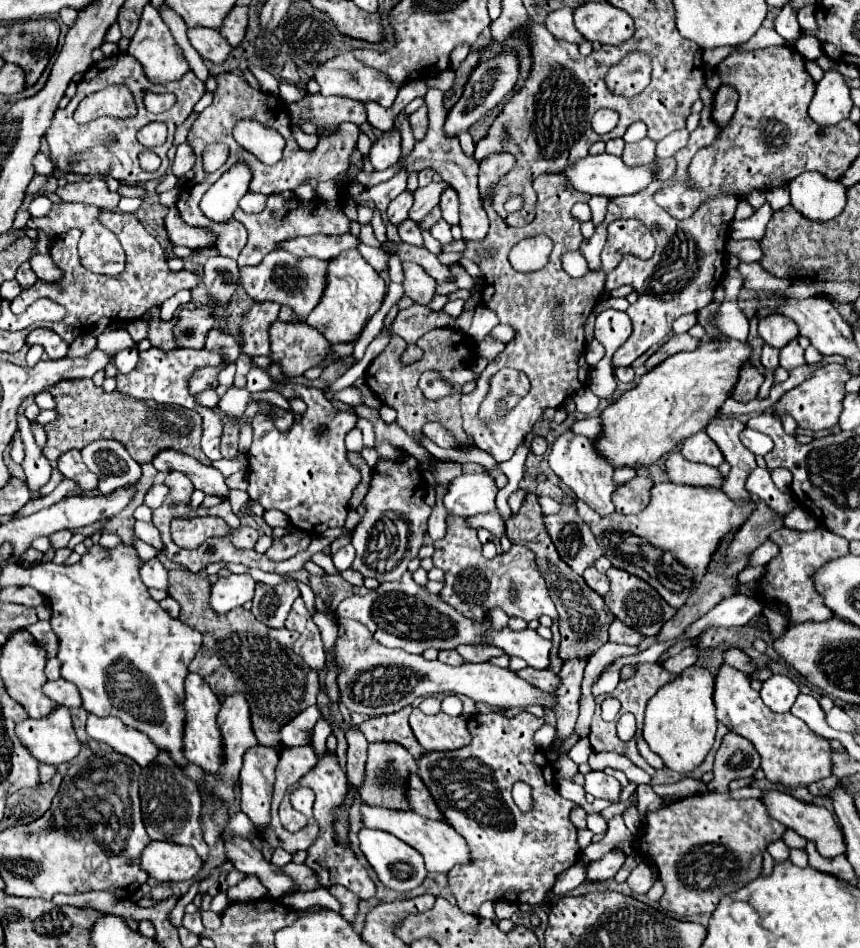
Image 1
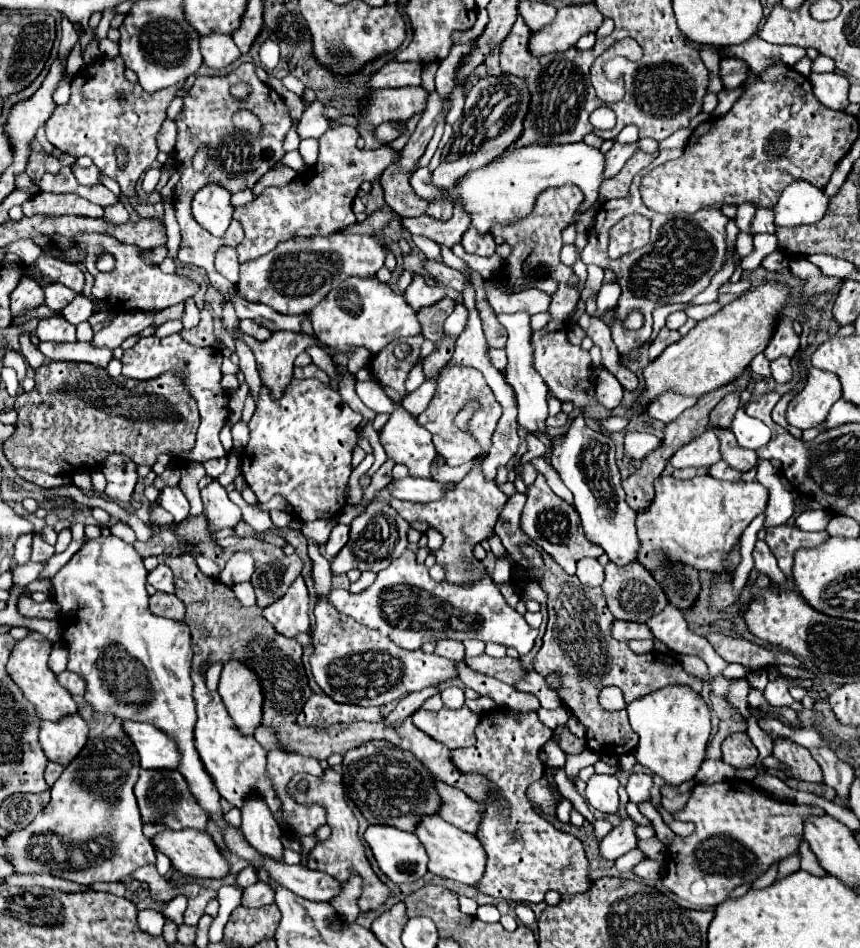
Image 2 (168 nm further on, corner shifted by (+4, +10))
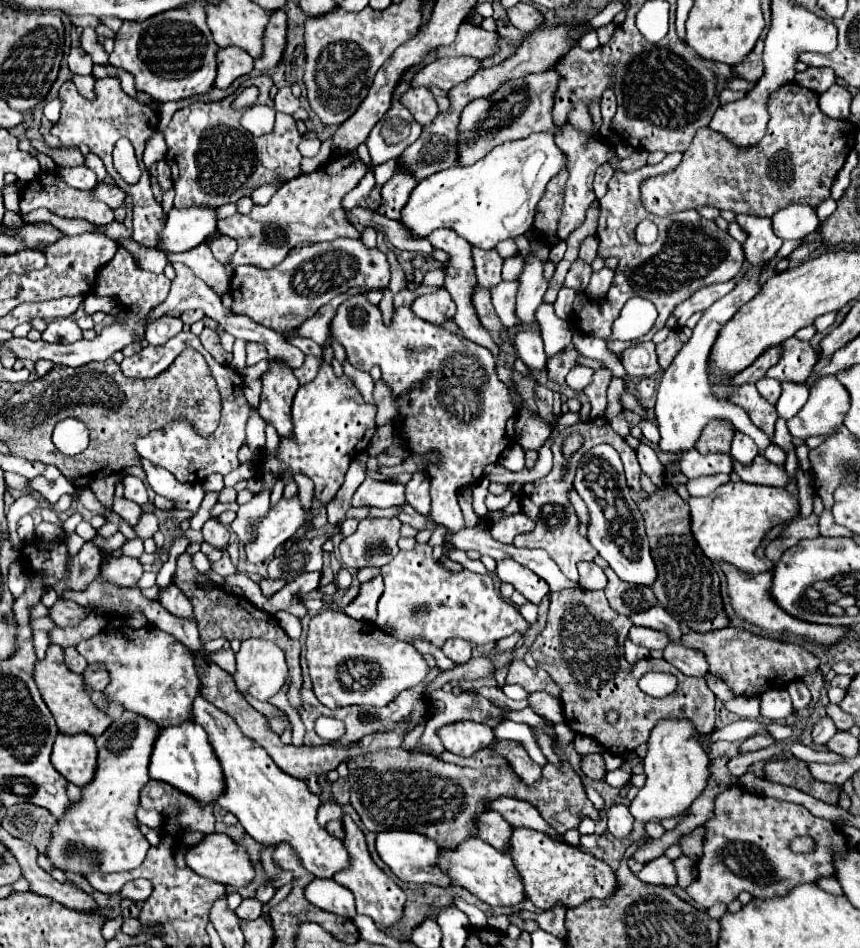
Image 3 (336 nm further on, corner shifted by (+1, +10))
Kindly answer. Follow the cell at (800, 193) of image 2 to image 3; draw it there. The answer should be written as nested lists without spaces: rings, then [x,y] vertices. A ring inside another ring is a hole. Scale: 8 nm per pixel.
[[[791,204],[779,210],[771,220],[773,220],[773,232],[783,240],[805,238],[807,234],[815,232],[819,224],[815,210],[805,208],[803,204]]]

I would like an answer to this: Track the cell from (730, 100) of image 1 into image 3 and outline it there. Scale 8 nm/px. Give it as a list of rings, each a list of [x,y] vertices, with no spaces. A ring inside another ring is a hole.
[[[757,40],[751,56],[747,56],[747,60],[743,64],[737,64],[735,70],[741,78],[749,80],[749,82],[757,82],[759,76],[763,74],[763,62],[761,62],[761,52],[763,52],[763,40]]]

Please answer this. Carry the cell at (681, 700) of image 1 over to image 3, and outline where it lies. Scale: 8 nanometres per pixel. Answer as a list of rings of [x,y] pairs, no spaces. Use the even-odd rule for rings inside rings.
[[[663,720],[663,724],[657,724],[655,732],[651,732],[649,752],[643,760],[647,780],[629,806],[635,820],[649,822],[653,818],[663,820],[681,816],[705,790],[709,778],[709,758],[699,746],[697,736],[695,728],[691,728],[691,724],[683,724],[681,720]]]

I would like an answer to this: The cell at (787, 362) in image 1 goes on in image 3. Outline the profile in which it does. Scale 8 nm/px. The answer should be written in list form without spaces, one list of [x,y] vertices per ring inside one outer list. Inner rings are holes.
[[[783,384],[783,394],[777,404],[777,414],[783,420],[791,420],[805,406],[809,398],[809,388],[805,384]]]

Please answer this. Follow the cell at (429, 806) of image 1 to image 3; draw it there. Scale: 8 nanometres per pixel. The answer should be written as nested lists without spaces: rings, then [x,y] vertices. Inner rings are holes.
[[[487,810],[487,812],[483,812],[483,816],[479,816],[479,838],[487,840],[487,844],[497,848],[499,852],[509,850],[511,834],[513,834],[513,830],[511,830],[509,822],[499,812]]]

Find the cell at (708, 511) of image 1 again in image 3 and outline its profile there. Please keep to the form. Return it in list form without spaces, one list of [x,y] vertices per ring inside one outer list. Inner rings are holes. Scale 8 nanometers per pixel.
[[[727,482],[705,498],[689,498],[691,530],[705,556],[713,562],[729,562],[743,572],[771,572],[773,562],[769,558],[757,558],[757,548],[765,540],[767,532],[777,524],[789,522],[799,516],[799,500],[785,488],[755,486],[747,482]]]

